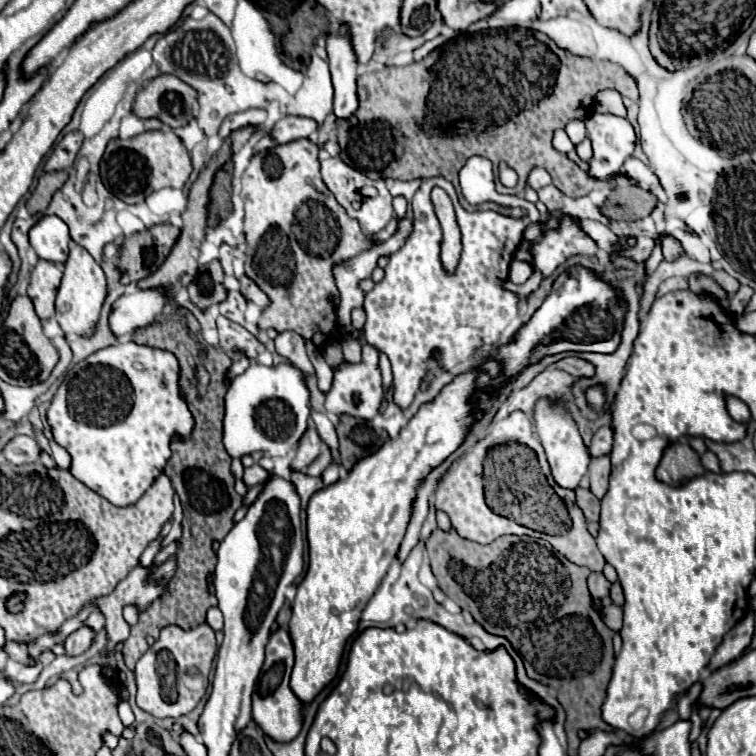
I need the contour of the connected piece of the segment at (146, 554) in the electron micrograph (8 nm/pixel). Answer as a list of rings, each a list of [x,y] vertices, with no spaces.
[[[158,538],[157,540],[153,541],[148,545],[145,551],[142,553],[139,564],[143,567],[148,567],[152,564],[153,559],[155,558],[156,554],[161,549],[162,539]]]

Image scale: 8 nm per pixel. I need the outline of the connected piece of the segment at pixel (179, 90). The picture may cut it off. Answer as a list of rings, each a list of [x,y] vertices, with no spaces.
[[[158,75],[136,93],[132,111],[140,119],[158,117],[168,127],[184,127],[192,119],[196,93],[174,75]]]

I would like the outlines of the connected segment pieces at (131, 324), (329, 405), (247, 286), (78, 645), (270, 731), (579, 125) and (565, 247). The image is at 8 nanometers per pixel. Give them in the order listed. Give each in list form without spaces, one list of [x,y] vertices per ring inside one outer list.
[[[146,289],[122,295],[112,305],[112,313],[108,317],[110,331],[120,343],[132,341],[134,331],[156,321],[166,303],[164,289]]]
[[[364,345],[362,351],[362,363],[346,363],[340,369],[334,371],[334,383],[330,393],[326,395],[326,411],[334,413],[334,415],[350,415],[350,417],[358,417],[358,419],[372,419],[374,415],[378,415],[380,403],[382,403],[382,375],[380,375],[380,367],[378,367],[378,349],[374,349],[372,345]]]
[[[246,275],[240,277],[240,293],[242,293],[248,301],[252,301],[254,305],[258,305],[258,307],[266,307],[266,305],[270,303],[268,297],[254,285],[254,281],[250,281]]]
[[[82,625],[78,631],[74,631],[66,639],[66,653],[68,655],[80,655],[86,649],[90,649],[92,641],[94,641],[94,631],[88,625]]]
[[[278,629],[266,645],[266,659],[258,677],[258,685],[254,687],[254,693],[252,693],[252,717],[272,741],[280,741],[280,743],[292,741],[302,727],[304,707],[288,685],[292,665],[294,665],[294,647],[292,647],[290,635],[286,629]]]
[[[580,119],[570,121],[570,123],[566,125],[566,133],[568,133],[570,141],[572,141],[574,145],[578,145],[578,143],[586,137],[586,127],[584,127],[584,121],[580,121]]]
[[[562,215],[558,227],[546,229],[542,237],[532,243],[534,265],[538,265],[544,277],[550,277],[572,255],[594,257],[596,253],[596,241],[580,229],[580,223],[574,215]]]

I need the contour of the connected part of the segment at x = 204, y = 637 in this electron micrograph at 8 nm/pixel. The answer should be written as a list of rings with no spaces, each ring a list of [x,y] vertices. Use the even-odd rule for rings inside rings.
[[[208,623],[188,631],[178,625],[168,625],[136,663],[136,705],[154,717],[180,717],[190,713],[208,689],[208,675],[216,653],[218,645]]]

